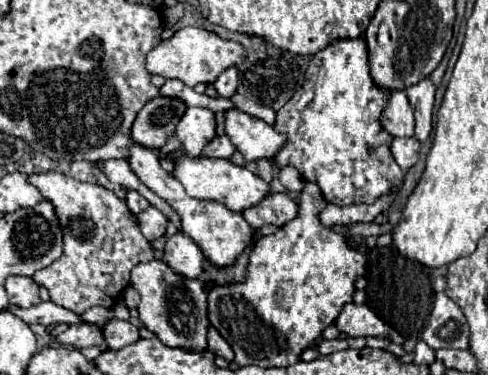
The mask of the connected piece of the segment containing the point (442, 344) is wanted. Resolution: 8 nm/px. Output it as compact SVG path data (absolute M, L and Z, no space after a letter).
M445 291L435 295L429 325L423 339L431 349L469 349L469 325L461 307Z

